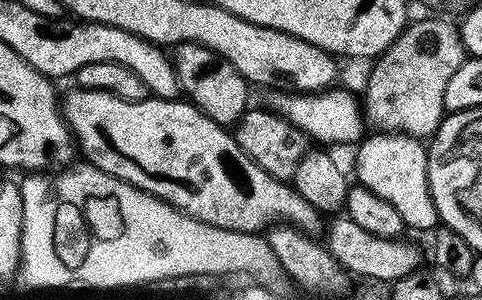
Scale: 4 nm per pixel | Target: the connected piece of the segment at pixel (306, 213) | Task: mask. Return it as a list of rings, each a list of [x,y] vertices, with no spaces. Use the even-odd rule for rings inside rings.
[[[73,87],[67,93],[67,98],[62,98],[61,113],[65,118],[65,125],[68,130],[75,132],[75,141],[79,144],[81,152],[87,156],[86,164],[88,166],[105,171],[109,175],[113,175],[122,181],[128,181],[130,185],[134,185],[136,189],[144,189],[147,193],[152,193],[154,197],[159,197],[172,205],[173,208],[179,209],[186,213],[189,217],[196,217],[197,220],[203,221],[206,225],[212,225],[218,229],[225,229],[233,233],[257,233],[262,234],[264,231],[270,230],[272,227],[287,226],[294,227],[296,230],[302,231],[304,234],[314,234],[314,229],[318,227],[321,214],[318,209],[305,200],[302,195],[297,192],[288,182],[278,181],[273,175],[269,175],[261,168],[254,159],[249,155],[245,155],[245,151],[241,151],[241,147],[235,142],[234,136],[224,126],[218,125],[213,119],[209,119],[200,109],[196,109],[194,104],[187,99],[148,99],[146,101],[126,101],[125,99],[117,99],[108,93],[102,93],[96,89],[82,89]]]

